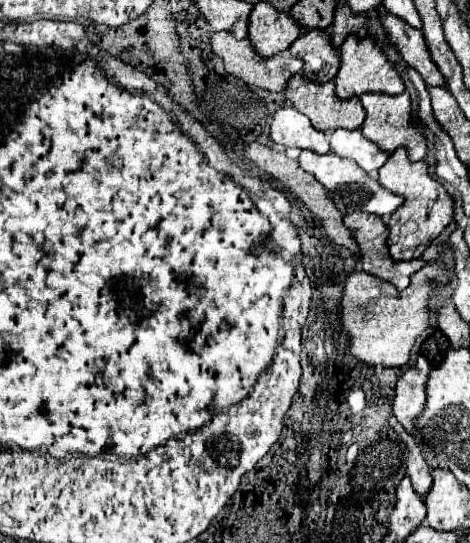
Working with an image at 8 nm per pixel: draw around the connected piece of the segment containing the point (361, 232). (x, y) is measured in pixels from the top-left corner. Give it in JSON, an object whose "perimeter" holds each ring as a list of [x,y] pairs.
{"perimeter":[[[353,212],[353,214],[347,214],[343,218],[343,222],[353,232],[355,240],[359,242],[359,250],[361,250],[361,260],[359,262],[363,262],[363,270],[369,272],[369,274],[373,274],[373,276],[377,276],[377,278],[389,280],[397,290],[403,290],[409,284],[411,274],[425,266],[425,260],[423,258],[415,258],[415,262],[395,262],[391,258],[389,246],[387,246],[387,224],[377,214]]]}

